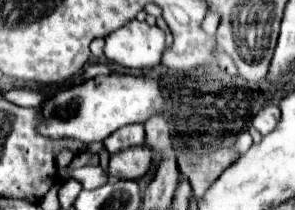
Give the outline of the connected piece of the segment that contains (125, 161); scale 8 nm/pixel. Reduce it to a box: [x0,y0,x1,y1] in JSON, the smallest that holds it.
[108,146,154,180]

